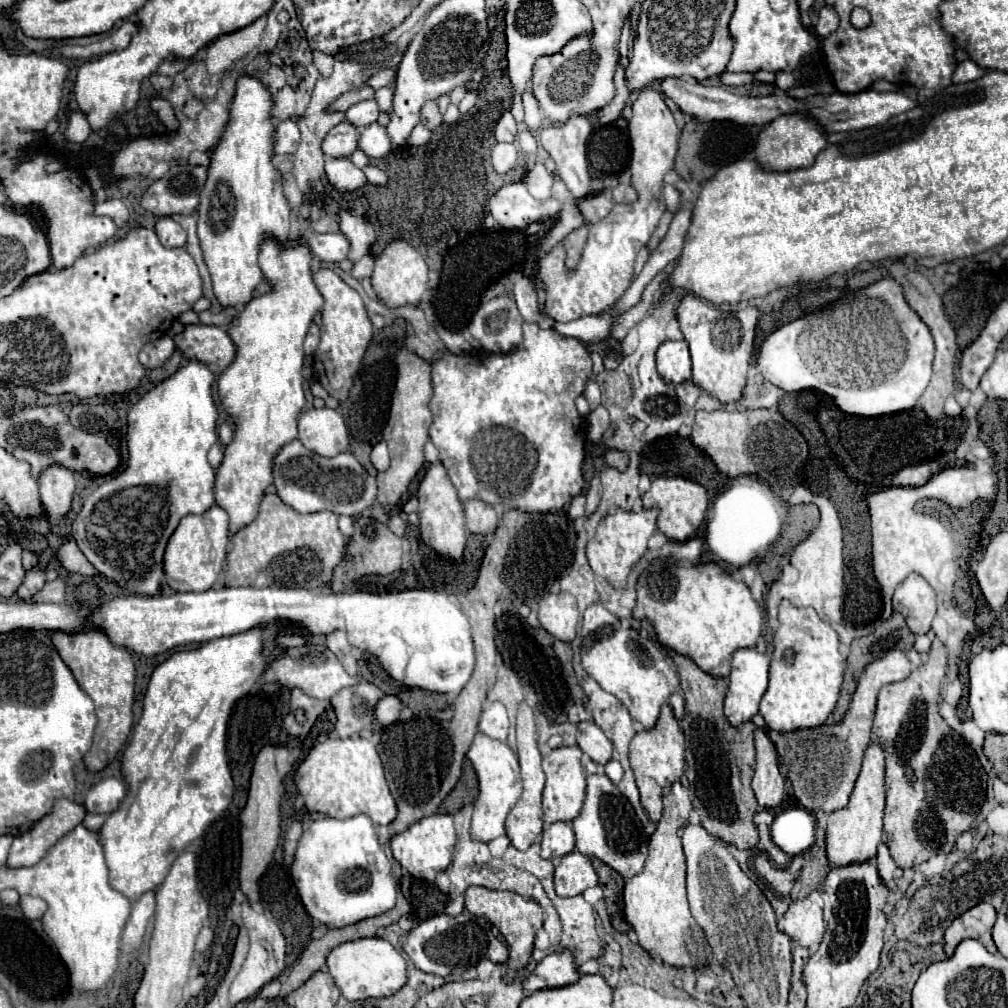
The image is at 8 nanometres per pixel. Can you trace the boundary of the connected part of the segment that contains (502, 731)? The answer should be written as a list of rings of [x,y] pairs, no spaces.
[[[501,702],[487,704],[481,720],[479,720],[479,730],[495,740],[505,742],[507,740],[507,730],[509,730],[509,718],[505,712],[505,706]]]

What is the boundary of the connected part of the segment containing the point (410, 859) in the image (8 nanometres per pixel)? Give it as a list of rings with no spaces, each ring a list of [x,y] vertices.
[[[457,812],[453,814],[433,814],[433,816],[427,816],[427,818],[419,820],[419,822],[415,822],[405,832],[393,836],[391,850],[393,850],[395,860],[403,866],[403,870],[407,870],[415,878],[433,880],[435,882],[437,872],[445,870],[451,864],[451,858],[453,858],[455,840],[457,840],[457,834],[455,834],[455,826],[457,826],[455,814]]]

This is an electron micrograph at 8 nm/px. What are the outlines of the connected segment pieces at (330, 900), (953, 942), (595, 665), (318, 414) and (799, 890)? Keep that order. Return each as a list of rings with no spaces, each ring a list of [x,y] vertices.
[[[365,814],[347,820],[321,818],[311,822],[299,840],[291,876],[309,916],[329,928],[345,928],[395,906],[391,864],[377,842],[371,818]]]
[[[979,902],[975,908],[967,910],[963,916],[955,918],[951,926],[945,932],[945,954],[951,956],[957,948],[957,944],[965,938],[975,938],[979,940],[989,952],[997,952],[993,940],[991,940],[991,930],[995,924],[995,908],[987,902]]]
[[[591,604],[583,614],[581,628],[581,664],[599,682],[605,692],[617,696],[627,706],[631,718],[643,728],[653,728],[659,720],[661,706],[679,690],[677,670],[667,662],[659,644],[643,638],[633,628],[621,628],[619,618],[603,604]]]
[[[313,408],[299,416],[301,444],[319,456],[337,456],[349,450],[349,434],[343,416],[331,408]]]
[[[817,828],[815,830],[815,844],[803,854],[805,866],[799,874],[799,880],[795,882],[791,890],[791,900],[799,900],[809,896],[809,892],[817,890],[819,884],[825,880],[827,872],[831,870],[829,860],[825,856],[825,830]]]

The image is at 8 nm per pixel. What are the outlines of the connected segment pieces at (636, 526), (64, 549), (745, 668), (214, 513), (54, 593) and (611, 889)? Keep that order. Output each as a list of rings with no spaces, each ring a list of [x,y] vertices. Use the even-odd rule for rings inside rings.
[[[615,510],[613,514],[605,516],[599,526],[597,534],[593,540],[587,544],[587,558],[593,568],[593,572],[601,578],[605,578],[613,588],[627,586],[627,576],[633,568],[633,564],[645,554],[647,550],[647,540],[653,536],[657,530],[655,526],[657,520],[657,510],[643,510],[643,512],[625,512],[625,510]]]
[[[67,540],[63,542],[57,552],[55,552],[55,560],[67,570],[67,572],[77,572],[77,574],[83,574],[87,578],[95,576],[95,568],[91,566],[91,562],[83,556],[83,552],[79,552],[79,548],[75,546],[73,540]]]
[[[743,648],[733,654],[729,690],[725,696],[725,716],[731,726],[739,726],[759,712],[759,700],[767,690],[767,670],[769,670],[769,656],[757,652],[755,648]]]
[[[219,506],[209,508],[201,516],[181,518],[165,550],[167,584],[181,592],[203,592],[211,588],[221,574],[223,560],[227,554],[227,544],[229,544],[229,522],[227,522],[227,514]]]
[[[63,578],[47,582],[35,596],[29,598],[29,602],[65,602],[65,586]]]
[[[591,858],[591,862],[599,876],[599,886],[605,892],[605,904],[607,904],[607,912],[611,916],[613,928],[619,932],[627,932],[629,924],[623,916],[623,876],[597,858]]]

